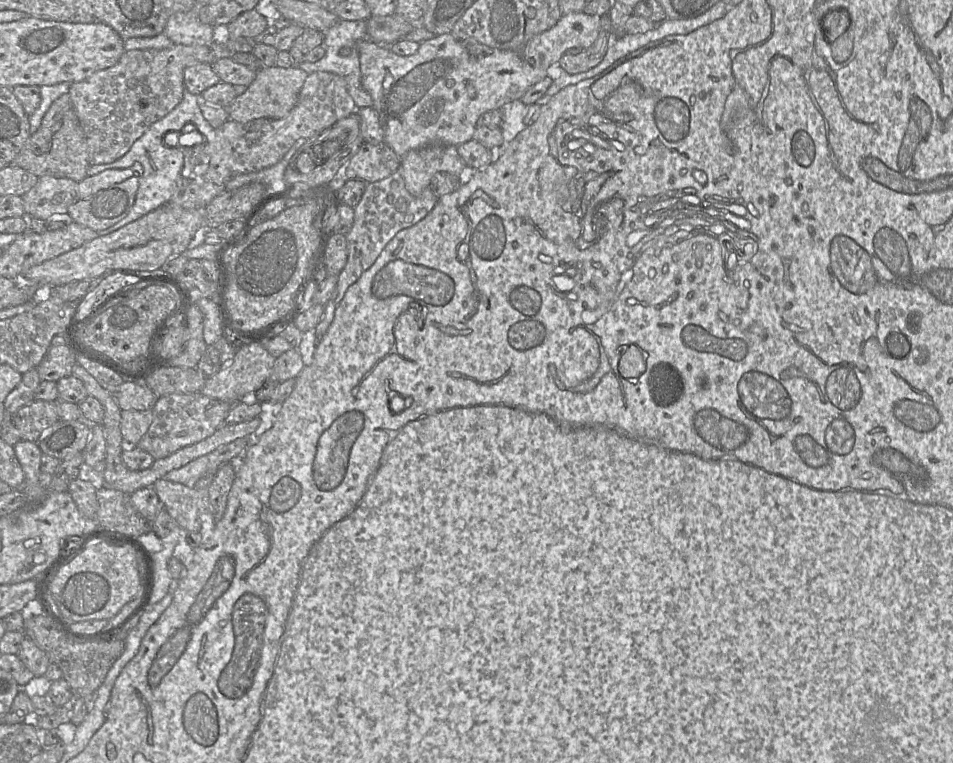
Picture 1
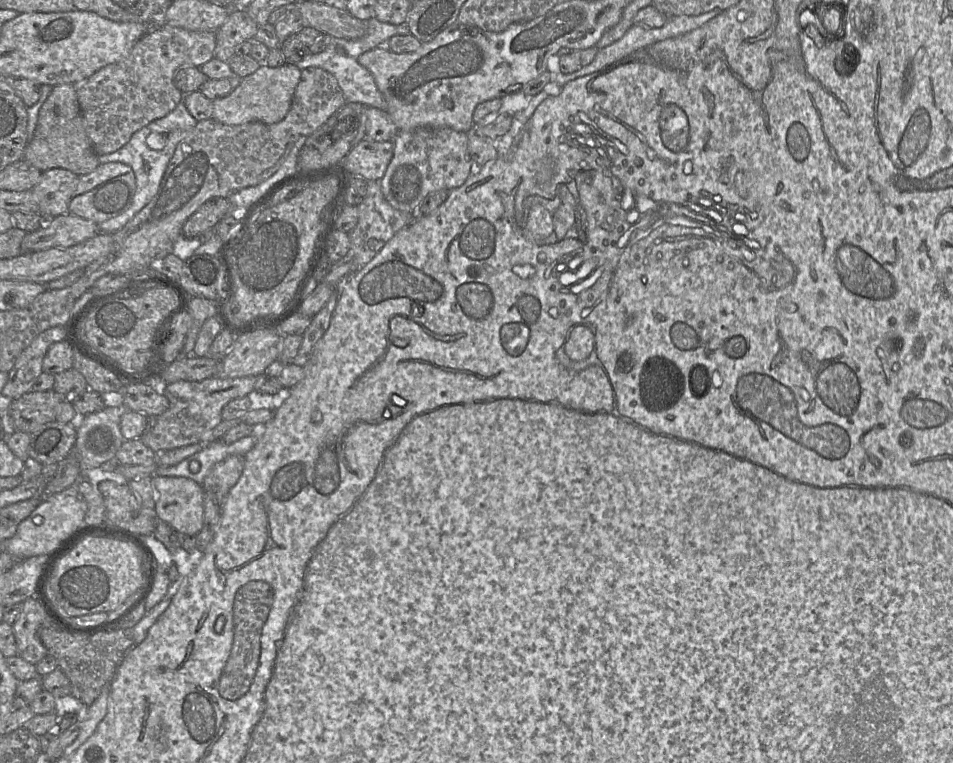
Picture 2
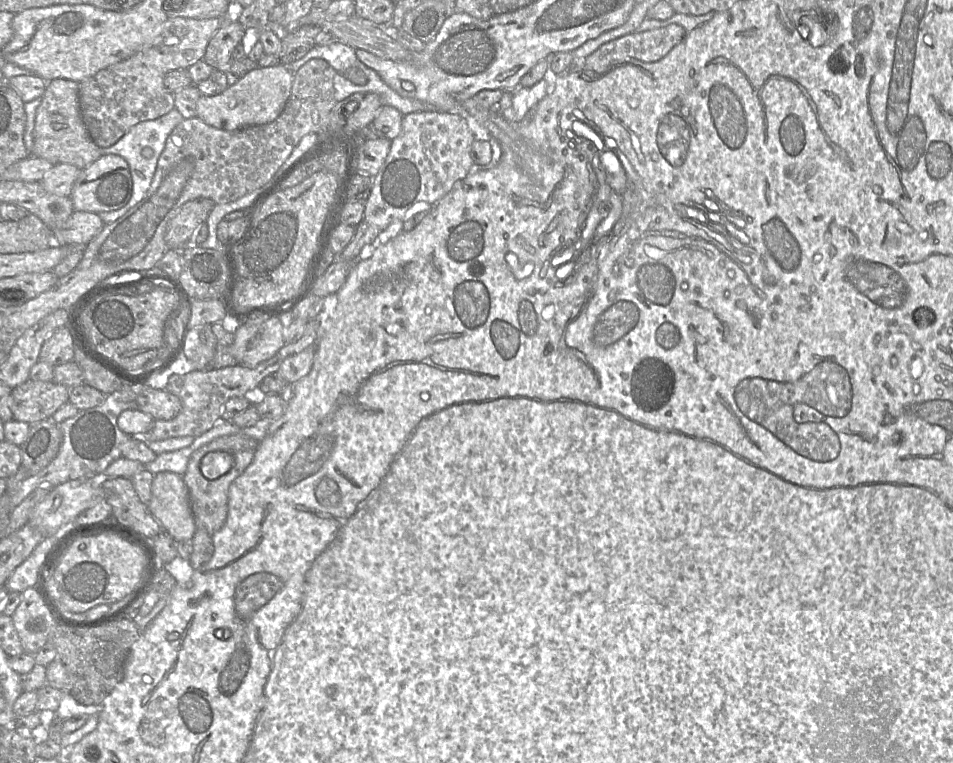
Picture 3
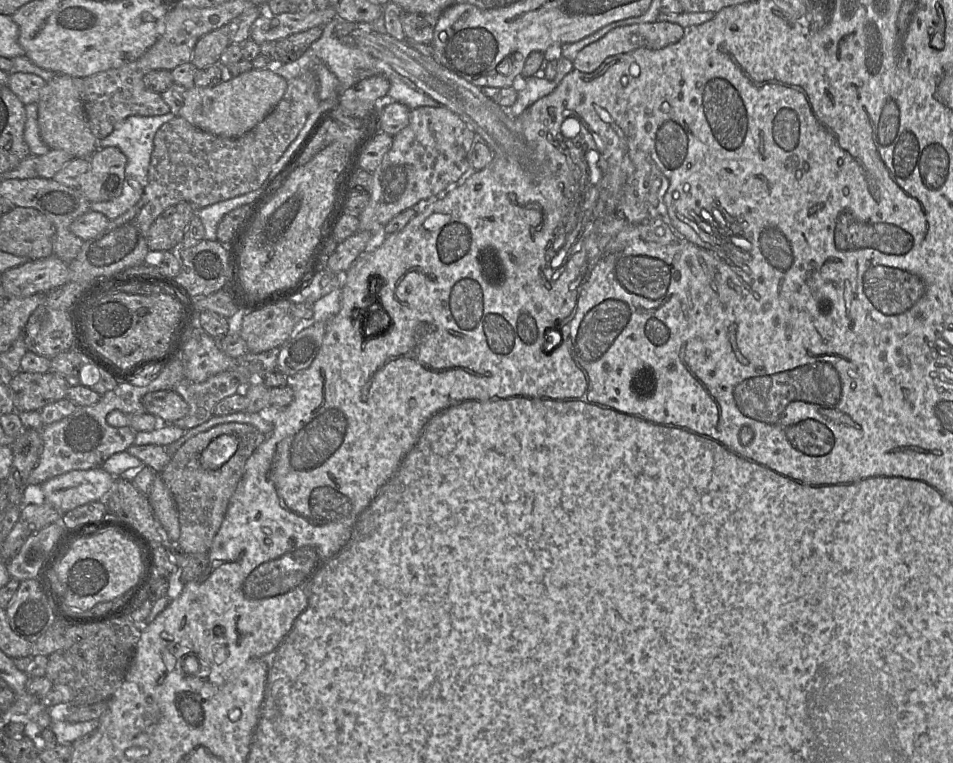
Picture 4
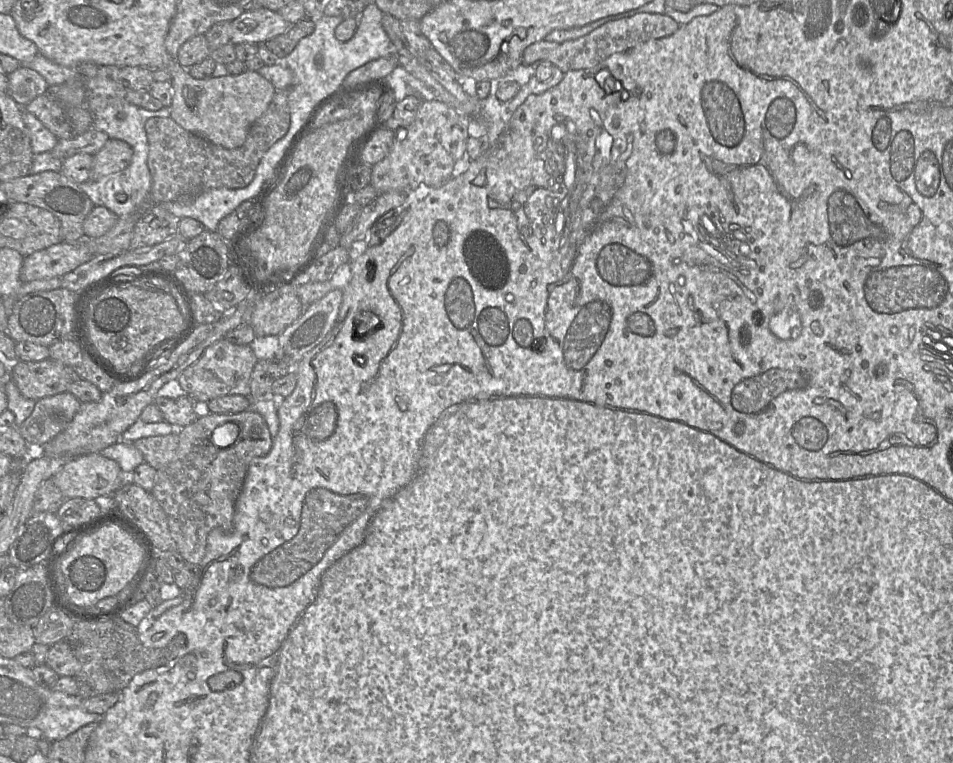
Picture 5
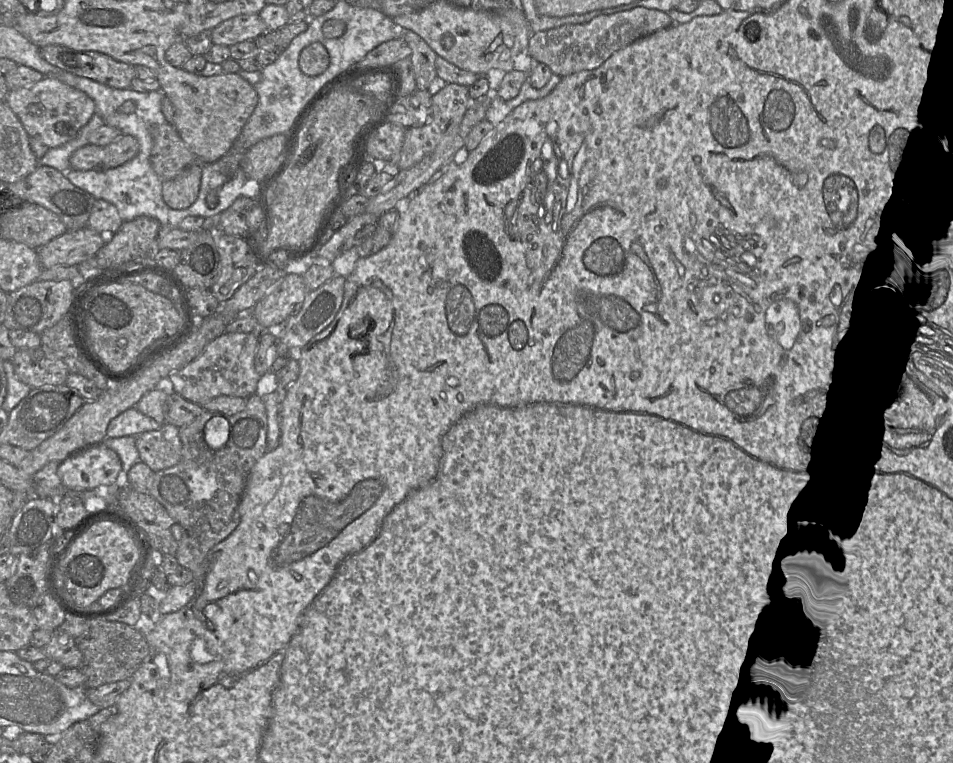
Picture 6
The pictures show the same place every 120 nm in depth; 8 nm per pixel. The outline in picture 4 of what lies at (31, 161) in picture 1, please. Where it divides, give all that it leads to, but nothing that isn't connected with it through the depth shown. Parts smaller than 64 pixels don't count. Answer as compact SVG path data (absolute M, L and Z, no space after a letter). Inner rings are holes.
M56 74L46 82L38 104L38 125L42 141L49 149L64 150L73 158L90 158L99 149L99 140L92 134L83 102L84 78L66 74Z

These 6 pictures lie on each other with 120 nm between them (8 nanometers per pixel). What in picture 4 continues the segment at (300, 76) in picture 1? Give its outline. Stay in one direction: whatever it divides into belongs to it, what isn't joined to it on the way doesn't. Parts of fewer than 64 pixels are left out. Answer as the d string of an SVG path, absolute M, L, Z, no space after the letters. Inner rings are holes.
M273 67L252 68L213 87L188 88L178 116L213 135L238 138L254 128L273 110L282 99L287 86L287 80L276 74Z

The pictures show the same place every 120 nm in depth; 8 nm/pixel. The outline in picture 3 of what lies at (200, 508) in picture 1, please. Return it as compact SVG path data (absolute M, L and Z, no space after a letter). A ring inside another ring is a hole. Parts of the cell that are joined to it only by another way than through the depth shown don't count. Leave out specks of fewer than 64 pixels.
M154 475L148 509L164 532L177 541L191 541L197 528L191 511L188 488L181 475Z

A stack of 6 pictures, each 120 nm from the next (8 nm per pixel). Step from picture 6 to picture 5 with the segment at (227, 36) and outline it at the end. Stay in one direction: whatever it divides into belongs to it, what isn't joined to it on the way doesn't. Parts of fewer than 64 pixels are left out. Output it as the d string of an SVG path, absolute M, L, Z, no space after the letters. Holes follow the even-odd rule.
M264 7L247 11L231 21L230 43L261 44L285 33L293 24L278 12Z

